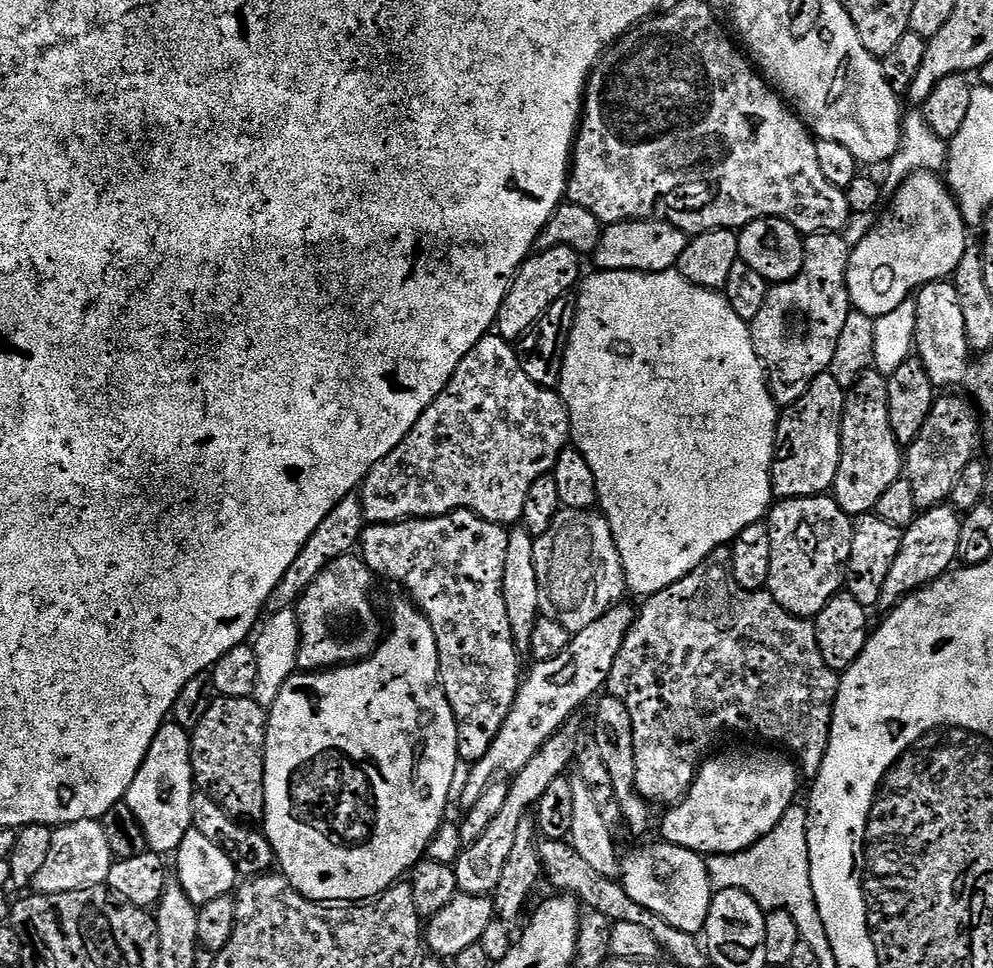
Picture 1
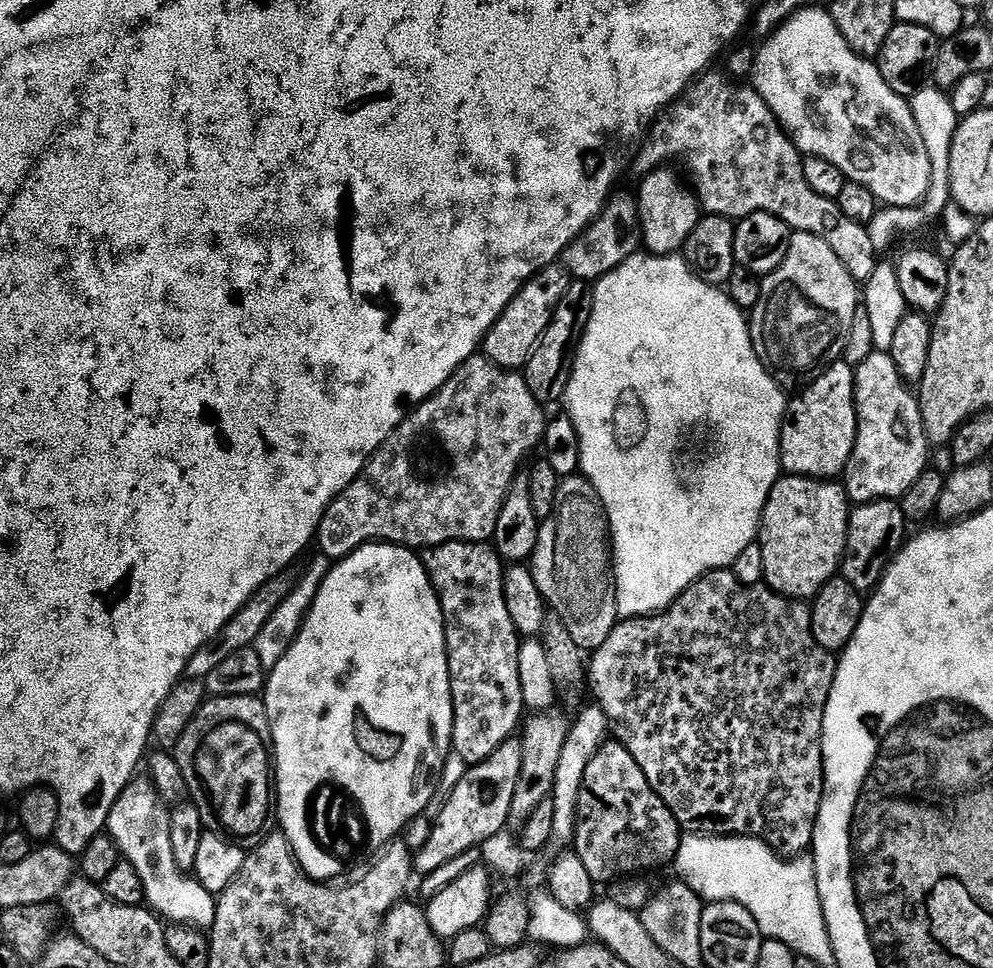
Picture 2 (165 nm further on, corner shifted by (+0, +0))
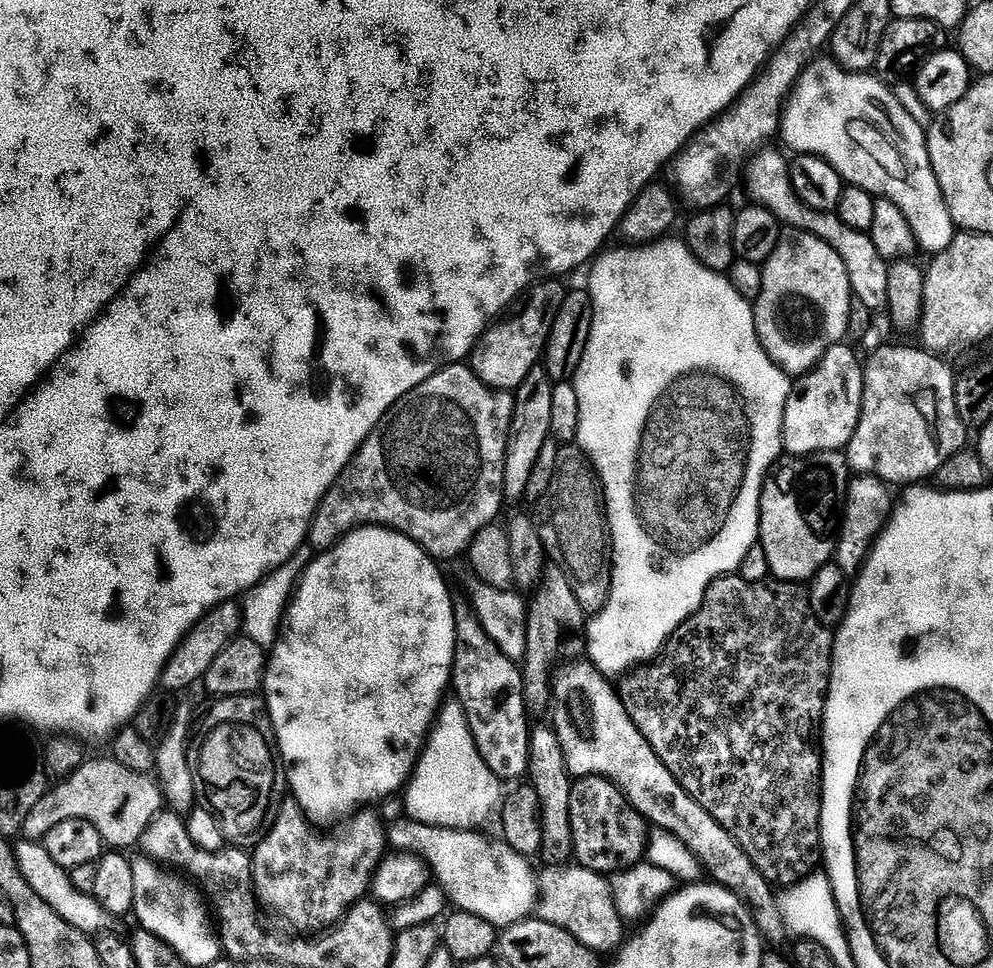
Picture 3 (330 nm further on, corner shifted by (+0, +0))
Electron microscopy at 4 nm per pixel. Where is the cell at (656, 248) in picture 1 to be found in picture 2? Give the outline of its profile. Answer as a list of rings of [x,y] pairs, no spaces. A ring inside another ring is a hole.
[[[668,166],[653,168],[643,177],[638,195],[640,209],[640,234],[642,244],[653,256],[671,256],[683,249],[690,238],[694,226],[702,218],[699,199],[680,185],[680,180],[668,169]]]

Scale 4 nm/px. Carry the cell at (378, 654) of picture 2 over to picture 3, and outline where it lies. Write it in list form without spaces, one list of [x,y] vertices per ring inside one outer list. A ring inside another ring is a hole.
[[[365,526],[343,536],[333,548],[319,553],[304,569],[304,574],[288,605],[280,638],[268,657],[268,672],[264,676],[262,696],[276,731],[276,744],[280,747],[280,755],[287,768],[287,787],[317,825],[326,826],[324,824],[340,819],[343,821],[351,817],[361,806],[372,806],[375,805],[375,800],[394,795],[399,788],[401,791],[407,785],[412,773],[416,771],[420,754],[424,751],[437,715],[445,703],[444,691],[447,688],[449,691],[454,680],[458,643],[456,639],[458,608],[457,605],[452,605],[448,584],[444,581],[443,574],[436,568],[439,568],[437,561],[409,536],[403,536],[402,533],[394,532],[390,528]]]

